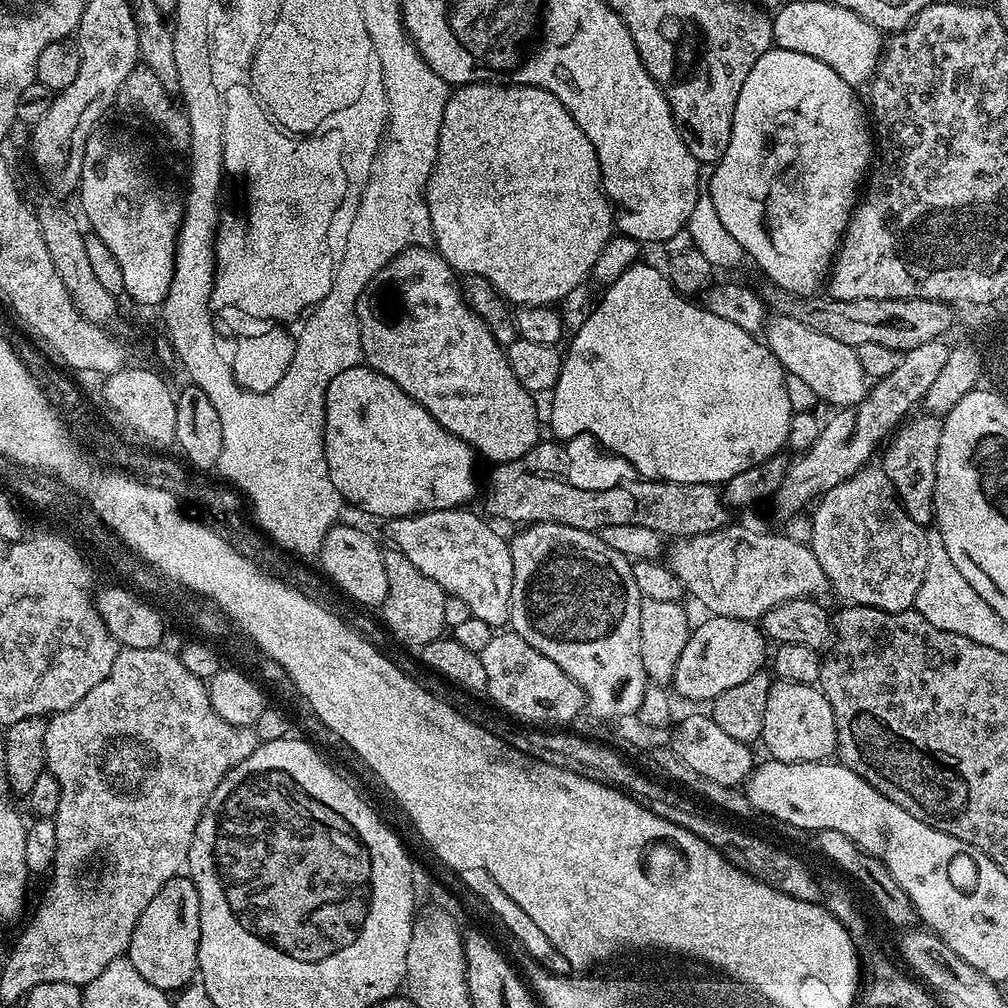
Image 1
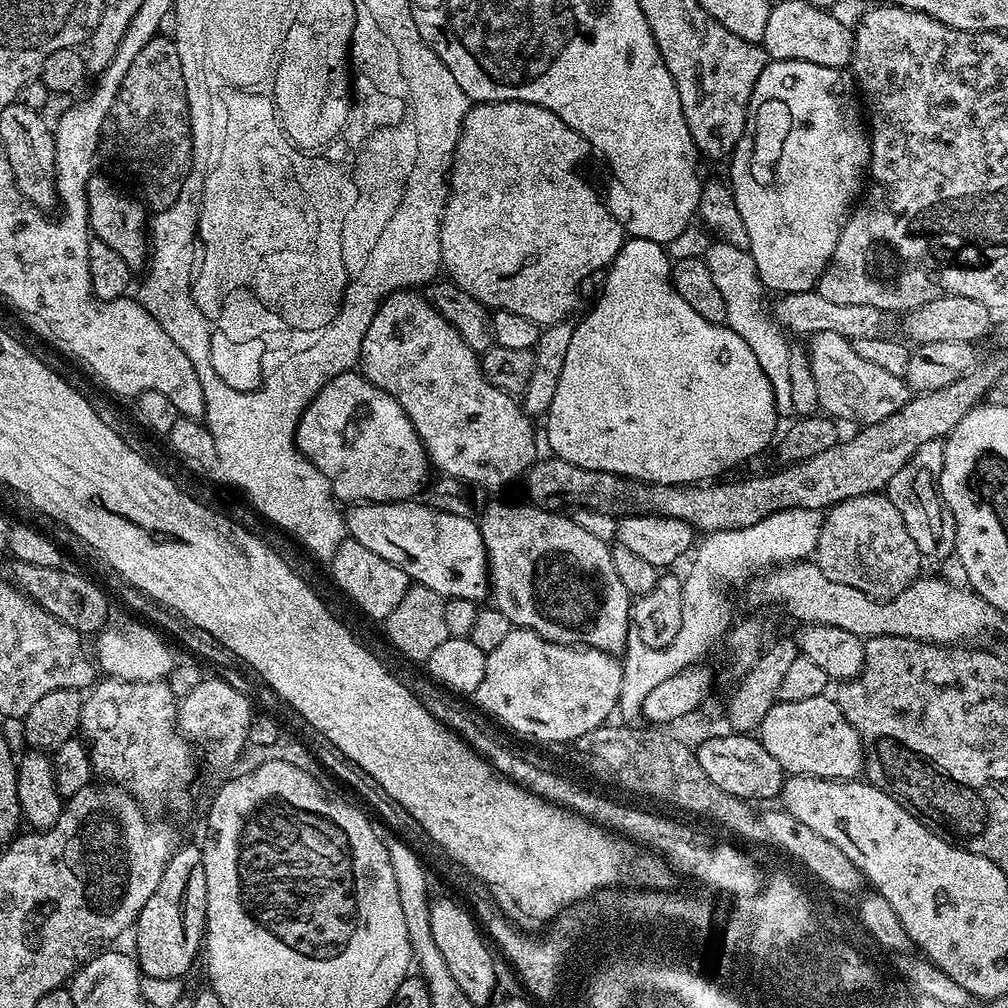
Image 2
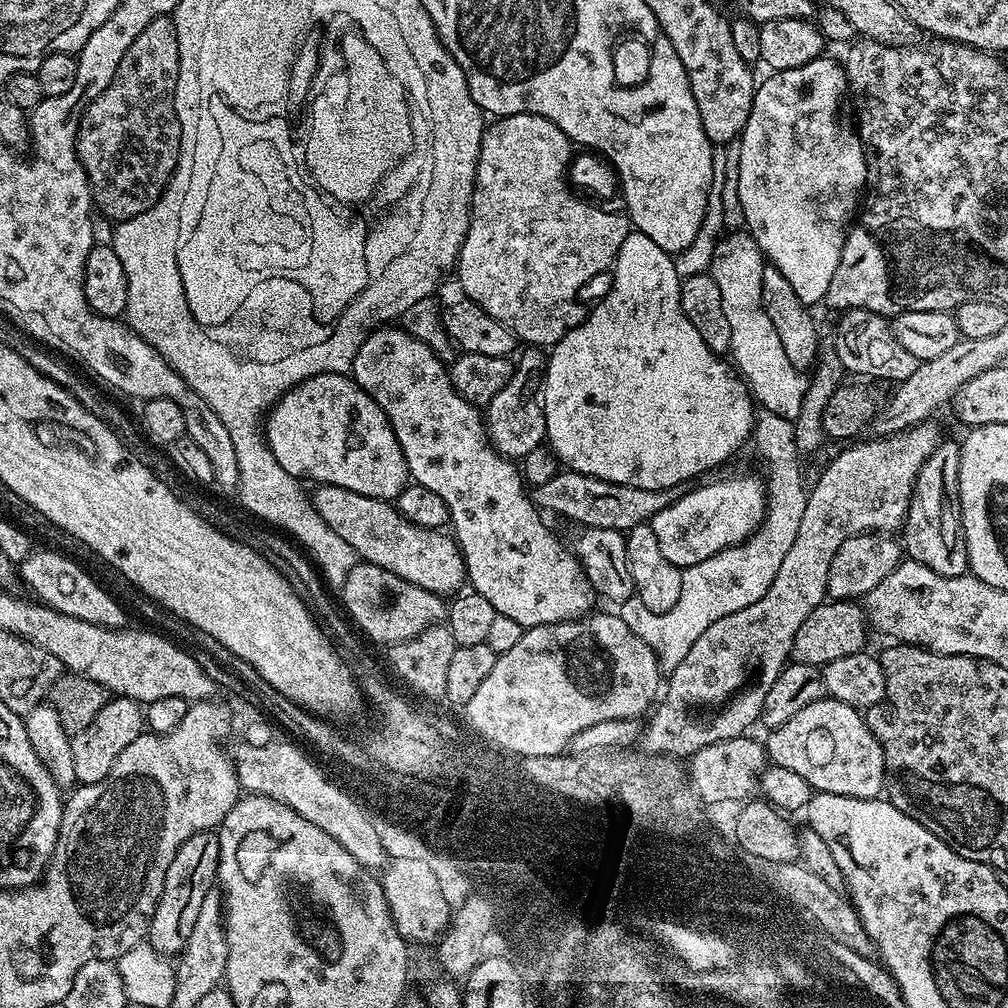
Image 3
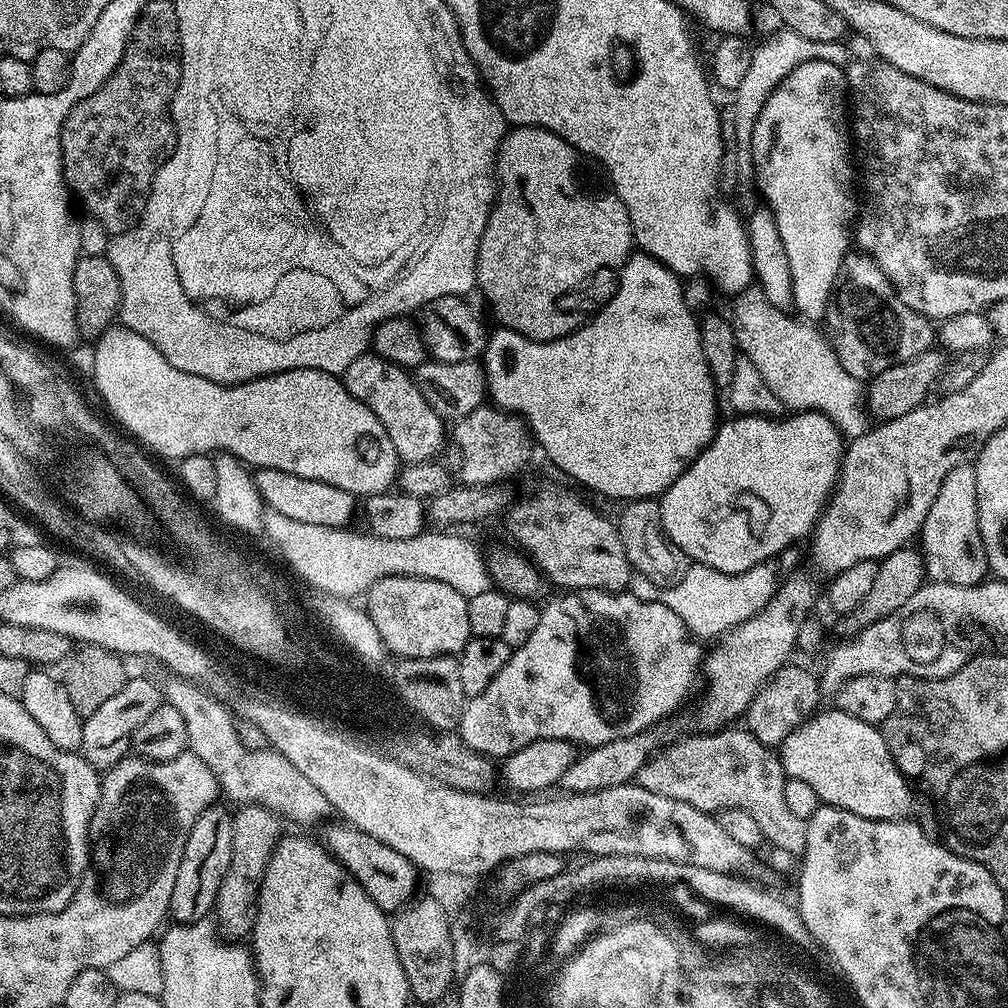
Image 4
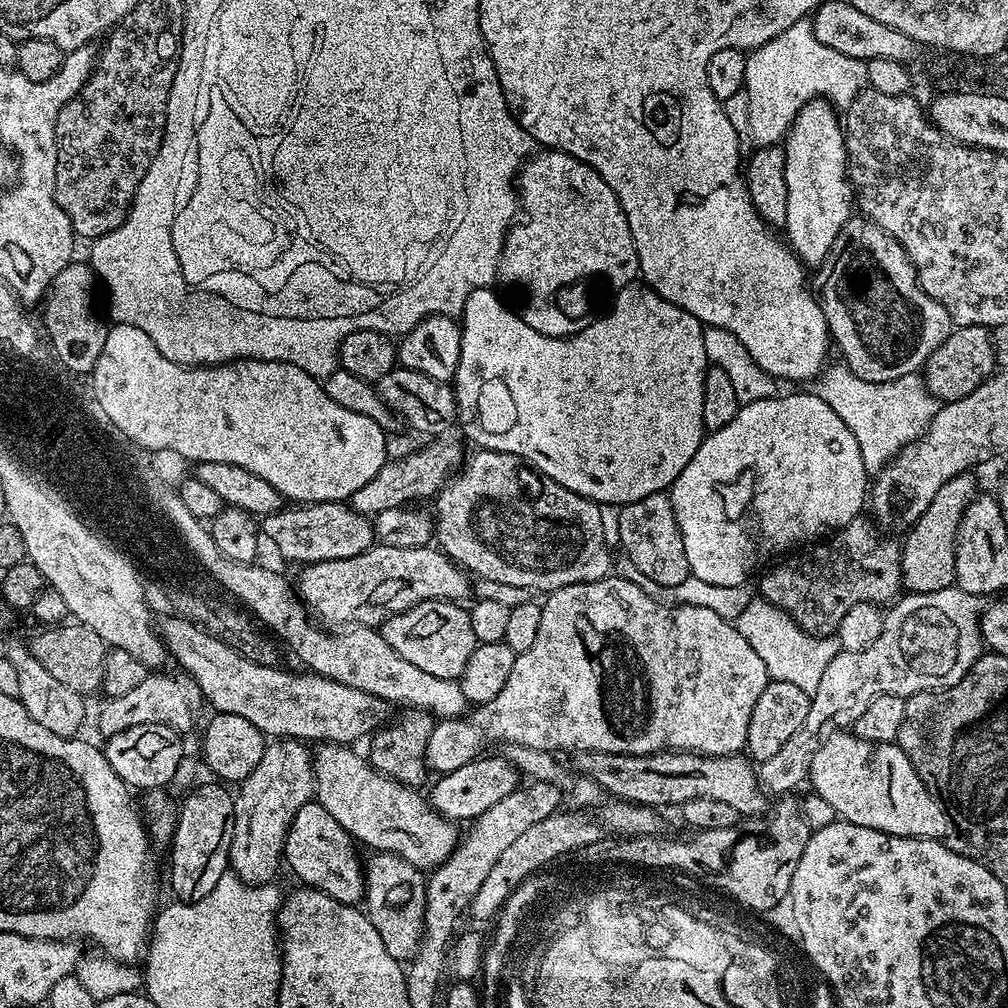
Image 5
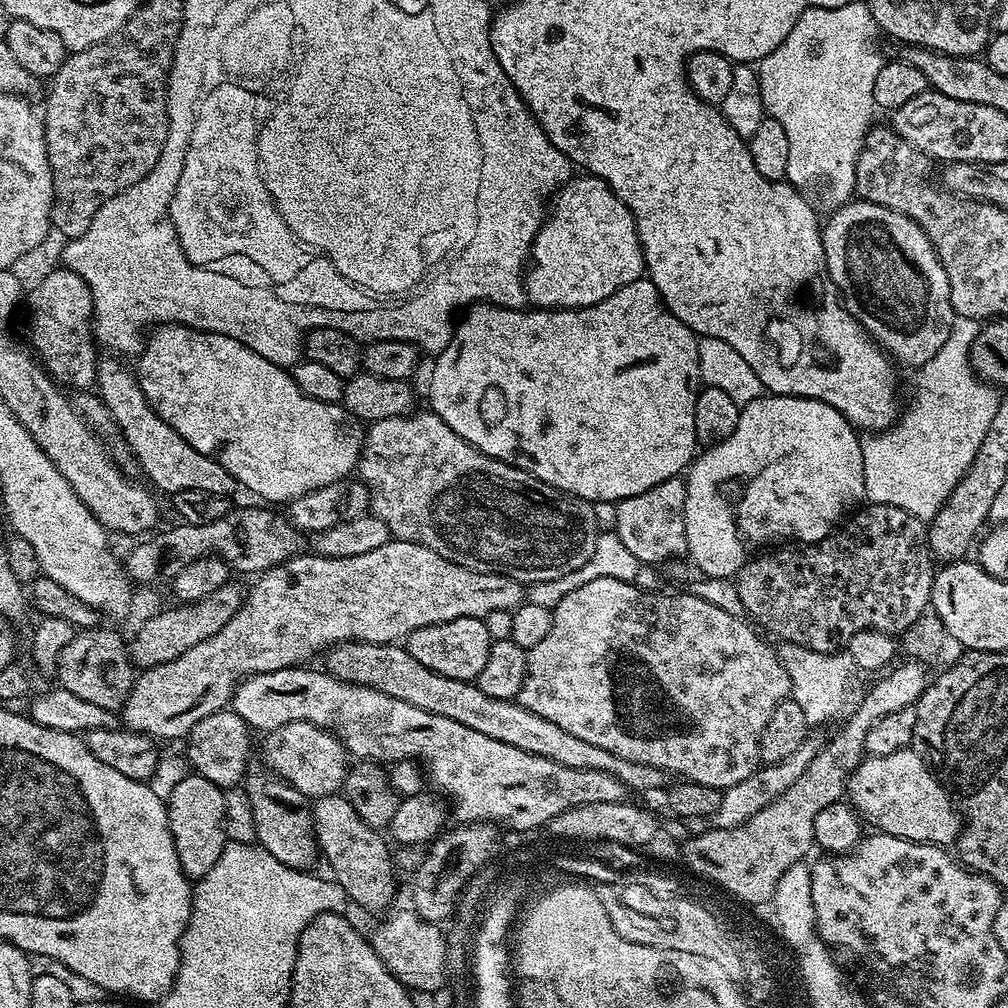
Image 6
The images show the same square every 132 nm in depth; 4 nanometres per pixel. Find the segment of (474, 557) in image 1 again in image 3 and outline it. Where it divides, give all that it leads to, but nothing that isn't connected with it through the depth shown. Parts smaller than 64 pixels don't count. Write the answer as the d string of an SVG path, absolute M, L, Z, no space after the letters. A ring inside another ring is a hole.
M321 484L315 490L317 492L313 491L310 496L314 510L322 514L322 522L326 522L338 538L350 542L361 561L382 566L436 596L448 598L465 587L464 555L447 531L412 524L396 509L395 503L354 494L354 490L342 486Z

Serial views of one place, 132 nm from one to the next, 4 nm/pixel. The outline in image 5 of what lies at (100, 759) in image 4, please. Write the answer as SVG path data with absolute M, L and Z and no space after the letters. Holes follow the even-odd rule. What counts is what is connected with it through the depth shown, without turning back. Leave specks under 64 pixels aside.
M156 670L146 678L142 678L139 686L129 690L127 694L105 699L104 709L100 712L101 737L107 738L122 730L130 730L130 726L139 724L161 724L170 726L181 734L187 734L192 728L192 719L202 705L200 687L187 674L180 677L167 676L167 671Z

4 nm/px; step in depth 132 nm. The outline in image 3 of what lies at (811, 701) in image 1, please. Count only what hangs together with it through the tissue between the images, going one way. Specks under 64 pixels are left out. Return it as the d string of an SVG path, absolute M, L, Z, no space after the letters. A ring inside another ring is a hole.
M825 698L810 702L794 718L771 729L766 739L767 759L772 764L806 778L813 790L850 798L877 799L885 791L884 751L868 729L867 719L846 702Z

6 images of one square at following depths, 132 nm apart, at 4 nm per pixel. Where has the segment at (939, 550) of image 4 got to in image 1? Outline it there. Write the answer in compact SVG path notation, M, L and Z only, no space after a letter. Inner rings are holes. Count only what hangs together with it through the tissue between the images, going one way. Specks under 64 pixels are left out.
M924 414L921 417L921 420L909 419L887 441L882 452L882 457L884 456L882 469L893 483L896 499L900 501L906 514L914 522L928 526L934 520L932 503L936 497L936 459L938 458L941 421L931 414Z

